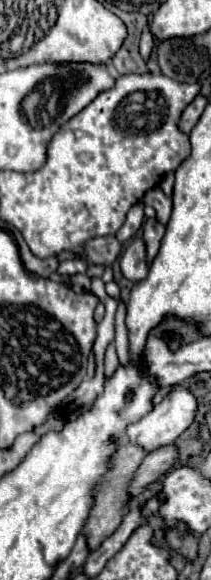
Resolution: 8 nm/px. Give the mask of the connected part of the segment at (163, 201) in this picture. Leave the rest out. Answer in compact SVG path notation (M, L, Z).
M161 188L147 190L147 194L143 194L141 202L149 204L149 206L153 206L157 210L157 220L159 222L163 222L163 224L169 222L169 216L171 216L171 198L167 198Z

